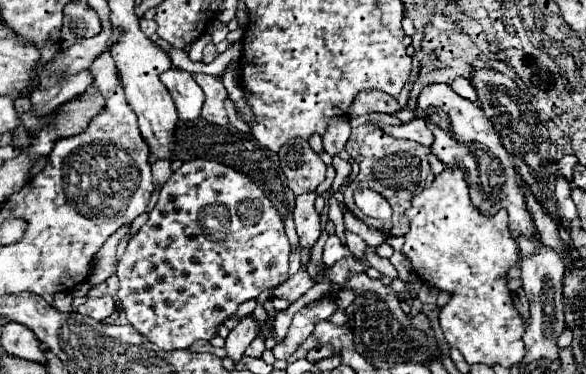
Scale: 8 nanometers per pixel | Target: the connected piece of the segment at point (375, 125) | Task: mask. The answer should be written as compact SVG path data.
M369 113L369 115L361 115L361 117L351 117L349 119L351 137L349 137L347 145L345 145L345 151L359 165L359 175L351 181L351 185L343 191L343 195L345 195L347 209L357 219L361 219L363 223L373 225L373 227L381 229L383 233L389 233L389 231L395 233L395 225L399 225L399 235L405 235L405 231L407 231L407 219L405 219L405 215L393 215L391 223L379 221L379 219L371 219L371 217L365 217L359 211L359 207L355 205L355 201L353 201L353 191L357 187L367 187L367 189L377 191L385 199L391 199L393 209L397 213L403 213L405 209L411 207L411 199L417 193L421 193L423 189L427 189L433 183L433 179L435 179L435 175L431 171L431 165L429 165L429 153L431 153L431 149L423 147L423 145L417 145L413 141L407 141L407 139L395 139L395 137L383 133L381 131L383 123L401 123L401 121L395 115L385 115L385 113Z

